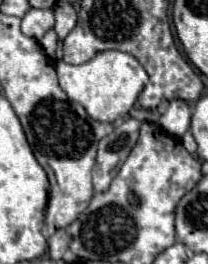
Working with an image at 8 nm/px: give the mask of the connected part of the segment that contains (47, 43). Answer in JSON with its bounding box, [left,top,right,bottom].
[39,29,58,60]

